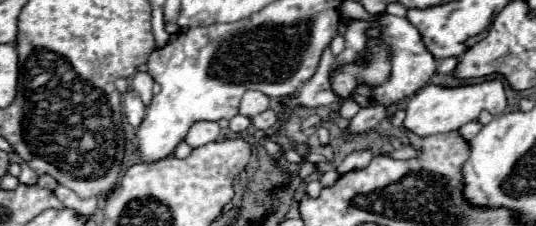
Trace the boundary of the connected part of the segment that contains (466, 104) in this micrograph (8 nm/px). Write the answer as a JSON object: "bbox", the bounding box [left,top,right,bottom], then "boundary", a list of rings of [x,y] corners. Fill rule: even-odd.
{"bbox":[403,80,507,138],"boundary":[[[499,80],[483,82],[475,86],[459,86],[459,88],[439,88],[439,86],[429,84],[409,98],[407,108],[405,108],[407,116],[405,116],[403,126],[421,138],[433,136],[433,134],[447,134],[447,132],[459,130],[467,122],[477,120],[477,116],[483,110],[491,112],[493,116],[499,116],[505,110],[505,106],[507,106],[505,90]]]}

